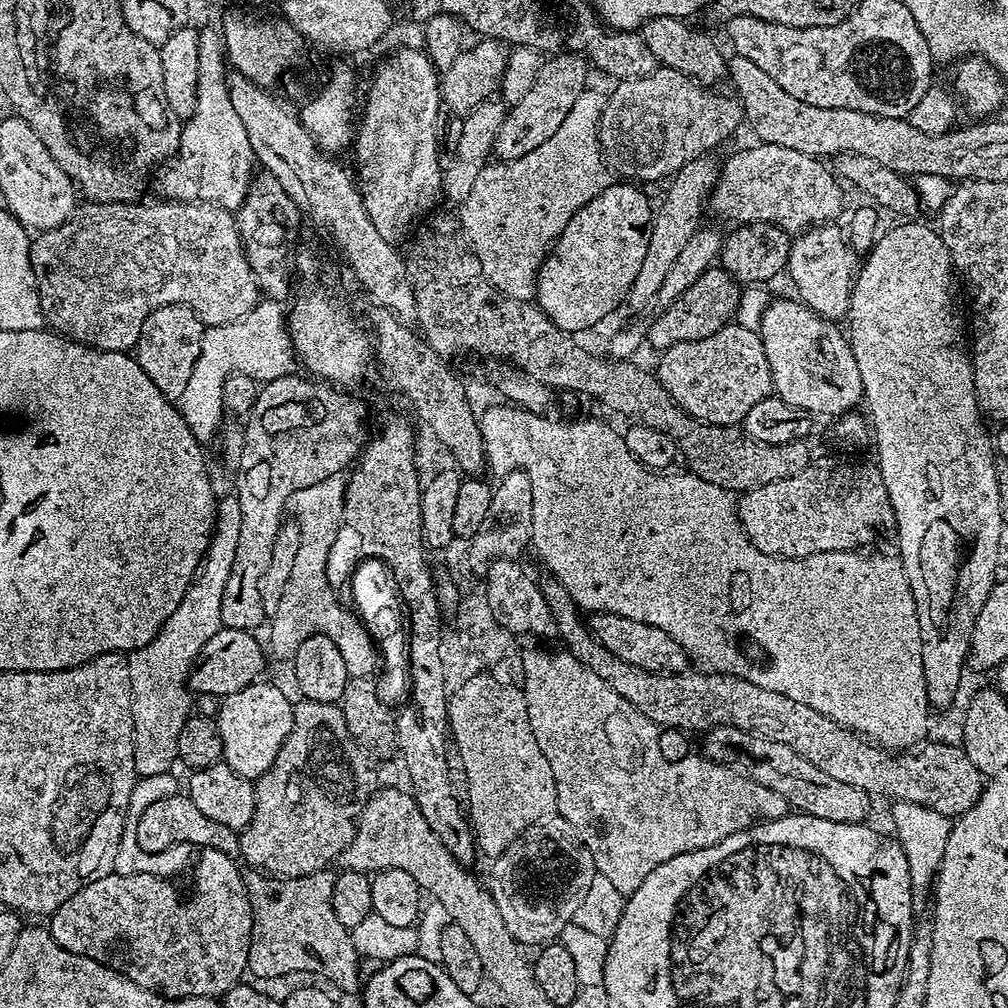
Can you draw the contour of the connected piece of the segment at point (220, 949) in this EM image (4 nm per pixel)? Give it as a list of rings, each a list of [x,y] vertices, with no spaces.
[[[212,848],[197,862],[196,881],[192,884],[192,893],[185,900],[176,893],[176,888],[170,881],[171,879],[163,876],[136,873],[133,876],[113,874],[98,882],[90,882],[82,890],[78,890],[78,894],[74,894],[66,902],[62,902],[62,906],[58,906],[58,910],[53,912],[47,921],[47,930],[54,938],[54,942],[58,942],[58,946],[62,946],[62,950],[68,950],[70,954],[76,954],[82,958],[90,958],[94,962],[122,974],[130,982],[134,982],[143,988],[151,988],[152,991],[159,992],[160,995],[168,997],[169,1000],[182,1000],[195,996],[222,998],[234,985],[241,983],[248,972],[248,955],[252,941],[252,902],[248,899],[246,880],[240,877],[235,862],[226,853]]]

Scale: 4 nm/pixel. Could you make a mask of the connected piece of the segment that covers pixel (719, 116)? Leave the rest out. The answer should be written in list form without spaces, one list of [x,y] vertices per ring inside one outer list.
[[[657,67],[656,71],[646,74],[646,78],[622,80],[615,85],[612,97],[607,97],[604,112],[598,125],[600,154],[607,167],[617,172],[617,177],[628,182],[640,180],[664,180],[675,176],[686,162],[709,155],[723,140],[728,140],[742,124],[742,105],[739,99],[728,96],[715,96],[715,91],[705,90],[689,76],[683,76],[673,68]]]

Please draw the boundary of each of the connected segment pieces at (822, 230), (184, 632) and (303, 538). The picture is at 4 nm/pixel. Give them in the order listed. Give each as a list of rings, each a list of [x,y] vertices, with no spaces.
[[[813,226],[792,240],[786,276],[792,279],[800,303],[829,322],[843,321],[848,314],[854,279],[854,264],[852,268],[848,256],[850,248],[845,233],[836,226]]]
[[[208,568],[208,572],[199,569],[192,585],[186,590],[182,602],[166,618],[166,622],[158,630],[158,634],[146,646],[137,648],[128,660],[130,670],[130,686],[132,687],[132,736],[136,739],[134,750],[134,766],[137,777],[162,775],[173,771],[172,763],[177,763],[176,743],[182,726],[188,721],[189,689],[186,687],[188,678],[192,674],[192,665],[200,656],[202,646],[214,638],[222,627],[222,594],[226,590],[226,578],[230,578],[228,568]]]
[[[331,476],[296,493],[294,524],[300,534],[298,558],[294,561],[290,582],[286,582],[282,602],[278,602],[278,610],[275,616],[271,617],[272,633],[269,634],[268,640],[272,643],[273,654],[288,662],[296,655],[303,640],[311,636],[325,636],[330,638],[330,642],[334,642],[334,646],[338,646],[342,659],[346,661],[349,677],[365,678],[370,670],[378,667],[376,646],[357,617],[347,608],[348,613],[336,601],[336,596],[328,585],[327,560],[340,528],[342,532],[345,487],[345,481],[340,476]]]

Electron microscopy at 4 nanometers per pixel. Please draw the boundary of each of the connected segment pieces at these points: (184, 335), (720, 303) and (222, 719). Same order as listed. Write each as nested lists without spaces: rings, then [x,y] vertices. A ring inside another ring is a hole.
[[[182,304],[154,310],[150,318],[142,322],[142,334],[134,349],[134,359],[142,366],[146,378],[158,386],[167,400],[179,401],[182,390],[186,390],[186,382],[190,382],[190,374],[194,374],[194,364],[202,350],[205,327],[195,312]]]
[[[719,266],[708,268],[670,307],[663,309],[656,321],[651,321],[646,337],[647,347],[657,348],[657,353],[664,353],[670,346],[678,346],[682,342],[698,342],[702,338],[710,338],[710,334],[718,334],[726,325],[733,323],[740,305],[742,288],[738,281]]]
[[[257,682],[238,690],[238,694],[230,694],[219,701],[220,713],[214,716],[216,729],[222,738],[222,760],[228,765],[234,774],[238,774],[244,780],[257,781],[260,776],[266,774],[278,758],[278,752],[286,742],[286,738],[292,729],[293,701],[288,701],[288,696],[276,684],[264,684]]]

